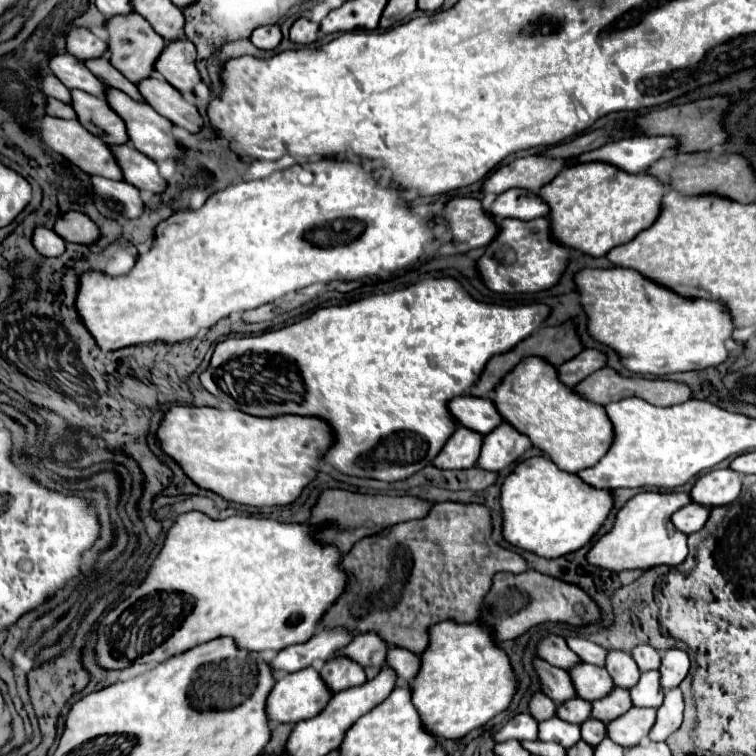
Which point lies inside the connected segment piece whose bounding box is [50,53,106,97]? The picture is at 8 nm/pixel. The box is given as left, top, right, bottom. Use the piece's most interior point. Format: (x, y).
(71, 71)

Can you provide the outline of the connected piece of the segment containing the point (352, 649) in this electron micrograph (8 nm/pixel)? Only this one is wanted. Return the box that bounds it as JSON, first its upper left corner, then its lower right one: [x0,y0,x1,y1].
[336,631,392,667]

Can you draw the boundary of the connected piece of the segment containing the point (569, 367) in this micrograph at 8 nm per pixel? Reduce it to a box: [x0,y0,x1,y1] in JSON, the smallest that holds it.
[558,349,606,387]

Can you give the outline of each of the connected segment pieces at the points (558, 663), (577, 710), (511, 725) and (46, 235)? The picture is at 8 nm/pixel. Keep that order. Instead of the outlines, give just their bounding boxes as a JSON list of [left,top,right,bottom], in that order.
[[538,635,582,669],[556,697,592,725],[494,713,538,743],[34,227,66,257]]

